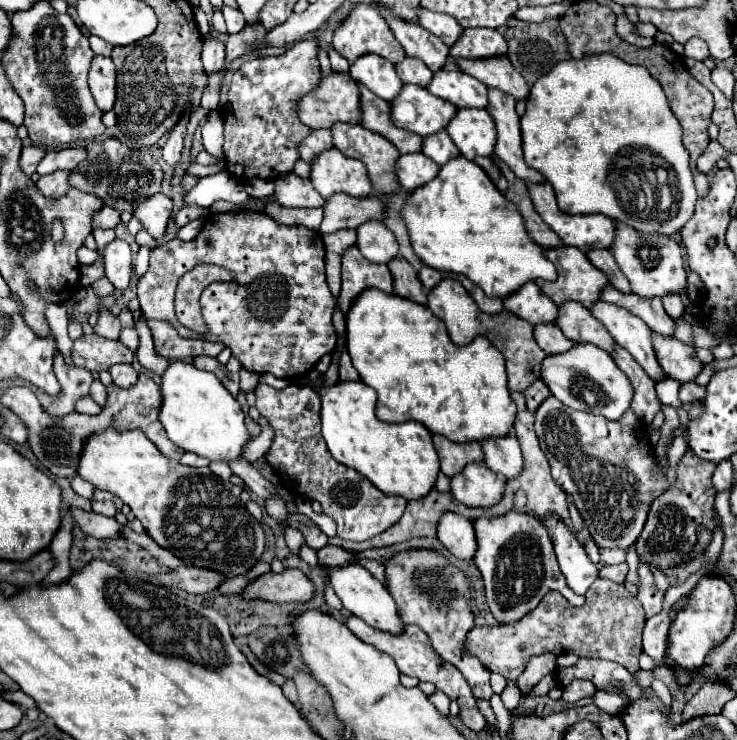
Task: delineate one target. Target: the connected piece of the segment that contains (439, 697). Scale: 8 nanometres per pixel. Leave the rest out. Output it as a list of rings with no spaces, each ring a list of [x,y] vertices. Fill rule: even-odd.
[[[437,690],[435,694],[431,694],[431,696],[429,696],[429,700],[433,702],[433,706],[435,706],[435,708],[445,716],[445,718],[449,718],[449,702],[451,702],[451,700],[449,700],[443,692],[439,692],[439,690]]]

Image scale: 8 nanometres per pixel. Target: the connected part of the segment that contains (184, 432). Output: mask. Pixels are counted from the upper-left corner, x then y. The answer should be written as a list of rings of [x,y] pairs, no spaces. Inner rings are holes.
[[[171,362],[161,380],[159,420],[179,448],[195,452],[209,460],[231,460],[241,454],[241,446],[249,440],[243,424],[243,410],[215,374],[195,368],[189,362]]]

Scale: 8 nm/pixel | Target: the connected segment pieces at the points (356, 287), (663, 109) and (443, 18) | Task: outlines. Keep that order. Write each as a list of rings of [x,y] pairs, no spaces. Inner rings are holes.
[[[349,246],[341,256],[341,270],[343,270],[343,288],[339,296],[339,306],[343,312],[349,310],[353,298],[373,286],[383,292],[393,292],[393,278],[385,264],[373,264],[359,254],[357,246]]]
[[[589,54],[589,56],[583,56],[581,60],[575,60],[575,58],[561,60],[551,72],[541,76],[533,84],[533,88],[531,88],[529,96],[527,96],[527,110],[525,110],[525,114],[521,118],[521,136],[523,136],[523,152],[525,152],[527,166],[539,170],[545,176],[545,180],[555,190],[559,208],[563,212],[567,212],[567,214],[593,214],[593,212],[599,212],[599,214],[605,214],[605,216],[609,216],[613,220],[627,222],[635,230],[661,232],[665,236],[671,236],[673,232],[677,232],[693,216],[693,208],[695,208],[695,202],[697,202],[697,192],[695,192],[693,176],[691,176],[691,168],[689,168],[689,154],[685,152],[685,148],[681,144],[679,120],[675,118],[675,114],[671,114],[671,108],[667,104],[663,88],[659,86],[659,82],[655,82],[655,78],[651,78],[651,74],[647,74],[645,66],[627,64],[627,62],[623,62],[621,58],[617,58],[613,54]],[[659,168],[663,168],[667,172],[665,182],[659,180]]]
[[[419,6],[419,24],[423,28],[427,28],[431,34],[435,34],[437,38],[441,38],[447,46],[453,46],[453,42],[459,38],[461,34],[461,26],[455,22],[455,18],[451,18],[449,14],[439,14],[439,12],[431,12],[423,6]]]

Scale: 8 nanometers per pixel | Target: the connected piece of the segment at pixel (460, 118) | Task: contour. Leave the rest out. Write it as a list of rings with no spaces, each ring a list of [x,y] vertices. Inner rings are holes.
[[[457,110],[445,130],[467,160],[491,156],[497,140],[495,124],[487,110]]]

